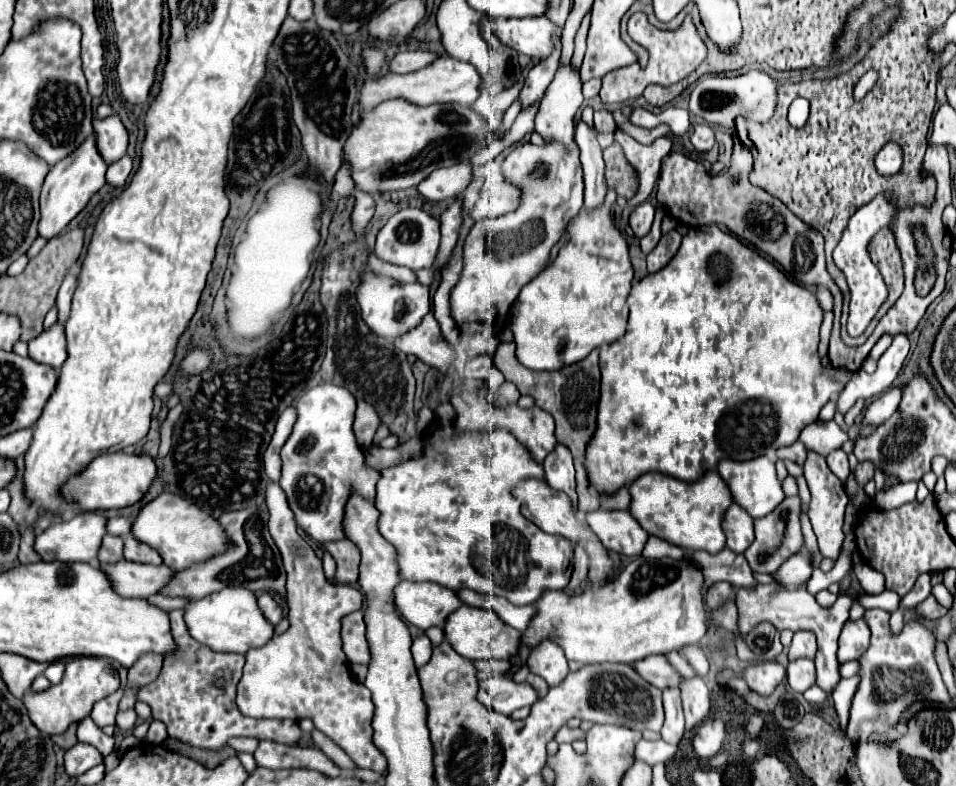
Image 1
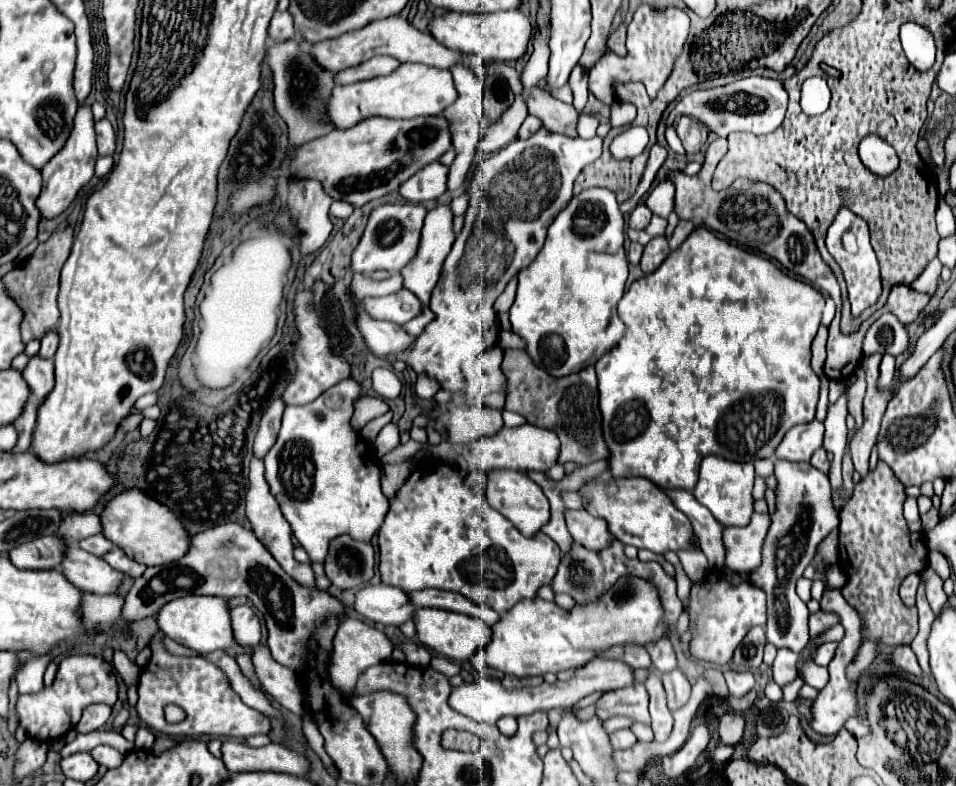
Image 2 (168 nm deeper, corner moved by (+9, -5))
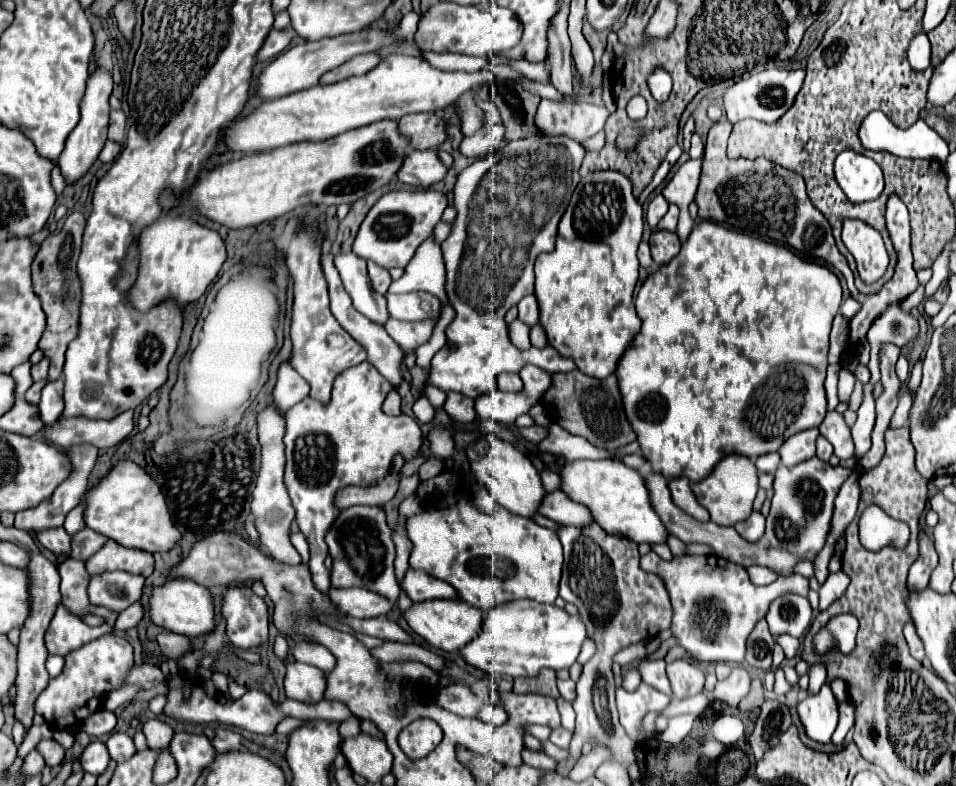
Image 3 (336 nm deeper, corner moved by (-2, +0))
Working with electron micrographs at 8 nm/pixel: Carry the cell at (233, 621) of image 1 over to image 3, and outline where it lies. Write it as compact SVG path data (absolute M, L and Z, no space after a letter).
M170 579L166 585L154 589L150 599L150 617L156 625L180 635L188 635L188 637L208 635L216 627L214 597L206 587L196 585L188 579Z

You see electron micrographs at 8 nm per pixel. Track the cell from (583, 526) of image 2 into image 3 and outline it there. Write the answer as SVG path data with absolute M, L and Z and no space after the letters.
M554 491L548 493L542 501L542 515L546 515L552 521L560 521L562 525L574 525L574 527L586 527L590 523L594 523L592 513L588 511L588 507L572 501L570 497L566 497L562 491Z

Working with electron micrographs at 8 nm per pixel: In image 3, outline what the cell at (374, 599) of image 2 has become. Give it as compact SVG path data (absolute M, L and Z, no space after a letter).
M350 587L350 589L330 589L328 591L332 603L342 609L350 617L378 617L378 615L388 615L392 607L396 605L394 601L372 593L368 589L360 587Z

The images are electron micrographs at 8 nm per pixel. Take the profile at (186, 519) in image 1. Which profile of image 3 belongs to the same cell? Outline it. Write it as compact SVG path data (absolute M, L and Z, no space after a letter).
M118 463L88 495L88 509L84 513L86 525L116 543L148 553L168 553L180 543L180 531L176 529L164 495L148 473L136 463Z

